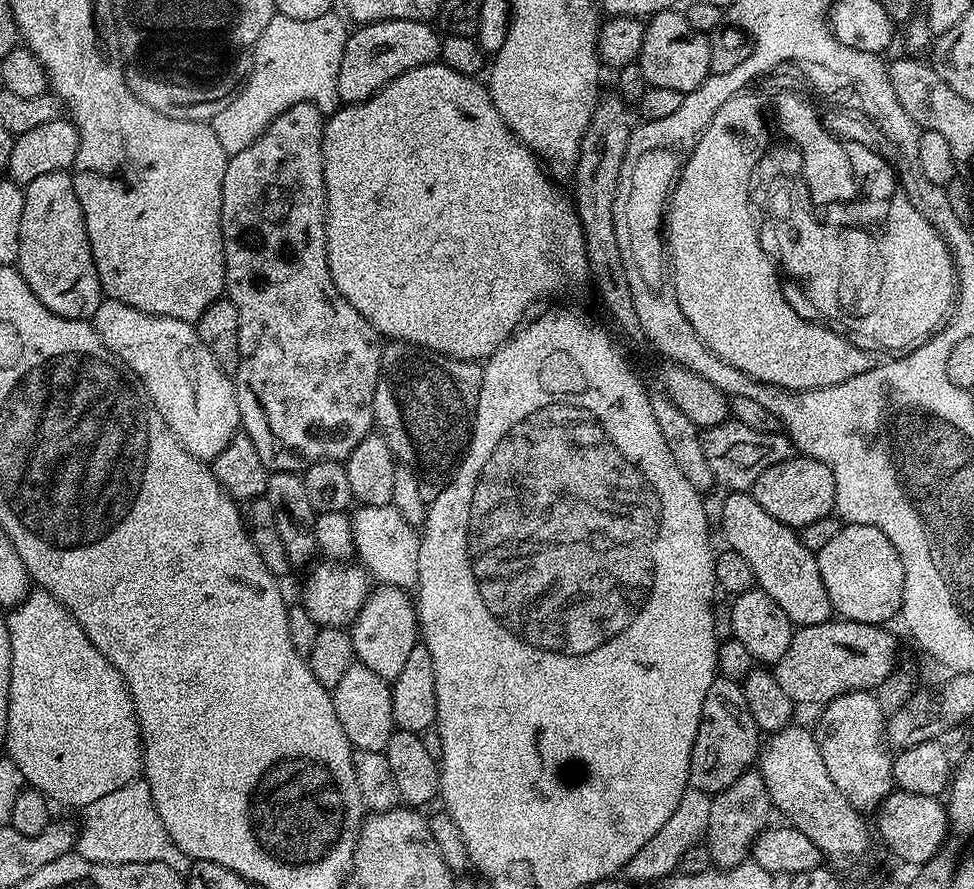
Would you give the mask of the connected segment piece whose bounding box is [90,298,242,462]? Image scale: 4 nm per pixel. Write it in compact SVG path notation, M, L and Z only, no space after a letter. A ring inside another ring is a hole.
M104 298L90 323L116 359L121 360L143 382L153 406L162 414L168 429L190 455L211 462L218 454L222 454L222 450L226 450L226 446L242 428L236 385L233 377L223 372L218 362L214 362L214 354L206 350L202 338L198 338L195 327L189 321L146 314L134 306L126 306L126 302Z

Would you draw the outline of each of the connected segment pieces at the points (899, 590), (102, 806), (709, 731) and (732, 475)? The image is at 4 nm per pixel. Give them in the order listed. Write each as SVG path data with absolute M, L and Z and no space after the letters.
M844 524L840 533L816 553L818 570L837 617L863 624L887 625L904 600L904 571L898 550L872 524Z
M131 780L122 786L122 790L113 790L98 798L98 802L90 802L81 816L84 817L78 820L75 851L82 858L99 864L162 862L170 866L170 870L187 873L190 867L188 855L178 850L170 834L166 834L166 826L162 826L162 818L158 818L147 780Z
M717 675L710 690L706 690L706 702L702 702L702 718L698 722L698 734L690 758L689 785L709 794L726 790L734 778L757 763L761 747L762 732L750 714L741 685Z
M731 418L713 428L703 429L700 441L706 462L710 462L710 470L714 470L716 484L728 492L748 492L762 470L778 466L783 460L791 460L794 455L794 445L783 431L761 434L759 430L750 430L750 426L742 426L742 422Z

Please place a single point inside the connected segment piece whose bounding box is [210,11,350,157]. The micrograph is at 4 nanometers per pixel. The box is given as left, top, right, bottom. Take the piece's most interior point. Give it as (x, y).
(297, 60)

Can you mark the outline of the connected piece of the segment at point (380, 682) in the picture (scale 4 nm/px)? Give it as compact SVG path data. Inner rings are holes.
M354 662L350 670L346 670L342 682L331 689L331 694L334 714L338 714L338 722L342 722L342 730L346 730L346 738L352 743L353 749L384 752L394 731L389 681L378 678L374 670L366 670L366 666Z

